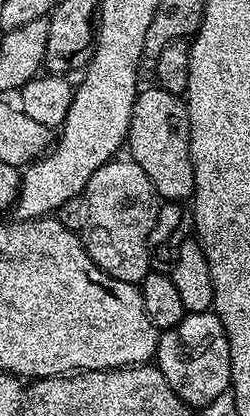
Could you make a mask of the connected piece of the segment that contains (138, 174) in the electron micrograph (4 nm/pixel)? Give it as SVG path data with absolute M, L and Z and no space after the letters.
M111 159L98 168L83 190L87 223L80 231L80 240L89 258L105 274L137 285L152 266L147 238L154 227L160 200L147 173L133 159L120 159Z

